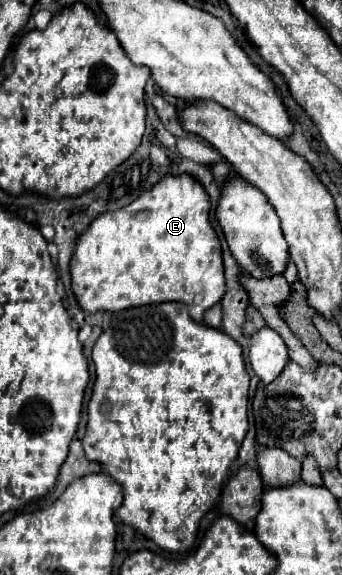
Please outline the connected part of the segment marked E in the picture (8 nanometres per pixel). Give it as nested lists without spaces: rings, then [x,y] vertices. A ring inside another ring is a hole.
[[[180,175],[164,177],[164,181],[156,183],[156,189],[150,189],[132,205],[96,217],[96,221],[88,225],[82,237],[78,237],[76,251],[70,261],[72,291],[78,305],[86,313],[98,313],[124,311],[148,303],[180,301],[188,305],[188,313],[194,321],[202,321],[204,311],[216,305],[224,295],[224,265],[220,241],[208,221],[208,211],[210,199],[204,189],[200,189],[200,185],[196,185],[190,175]]]

